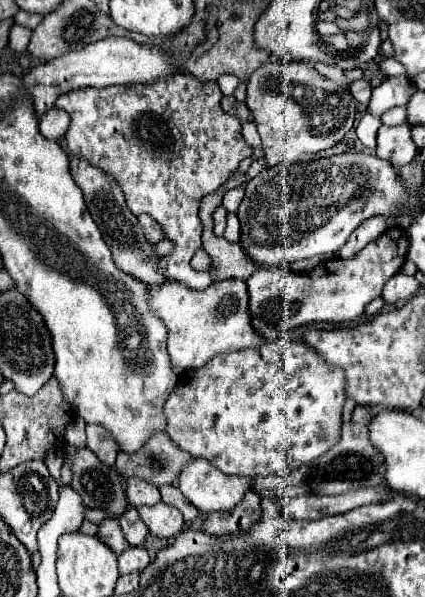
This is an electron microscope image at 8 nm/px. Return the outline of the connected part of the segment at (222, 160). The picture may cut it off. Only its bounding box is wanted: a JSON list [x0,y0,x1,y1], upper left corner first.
[56,74,252,290]

